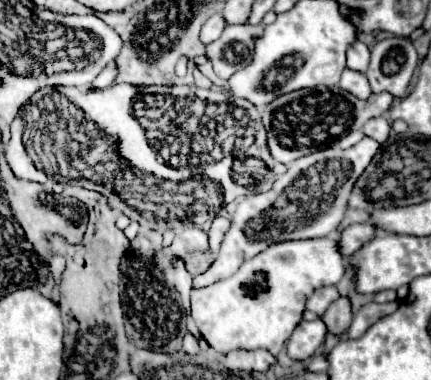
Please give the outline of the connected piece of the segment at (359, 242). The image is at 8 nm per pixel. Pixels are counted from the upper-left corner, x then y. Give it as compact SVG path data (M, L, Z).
M364 222L364 224L352 224L348 228L342 230L340 234L340 254L342 256L350 256L352 252L356 252L358 248L362 248L372 236L374 236L376 228L370 224L370 222Z

